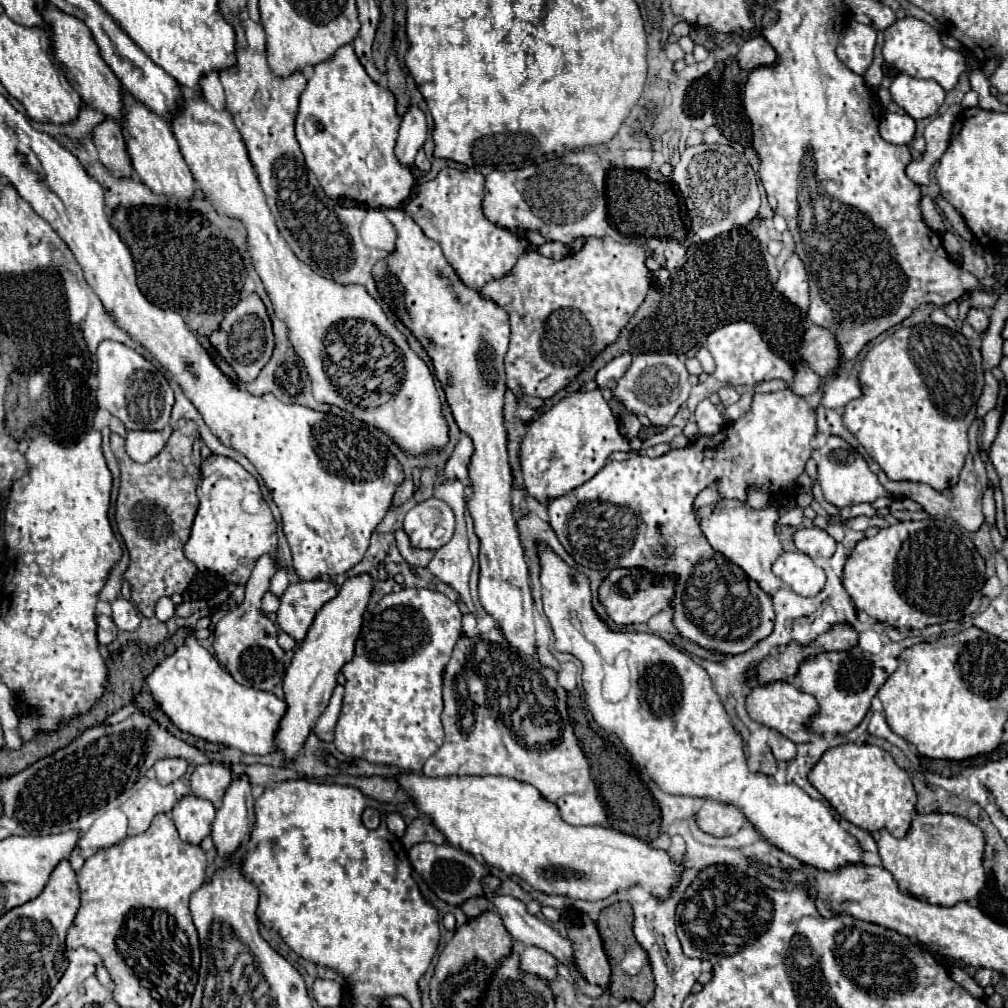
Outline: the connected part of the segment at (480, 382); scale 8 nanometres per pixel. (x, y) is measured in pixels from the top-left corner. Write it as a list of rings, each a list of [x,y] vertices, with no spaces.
[[[383,209],[385,217],[397,231],[395,249],[379,263],[375,263],[371,275],[375,287],[389,307],[389,311],[417,337],[427,351],[435,377],[439,379],[447,405],[461,433],[471,437],[473,455],[469,463],[469,485],[473,489],[467,499],[467,509],[475,523],[475,535],[479,537],[479,599],[489,615],[493,615],[505,639],[523,653],[535,653],[535,625],[533,625],[533,599],[527,581],[527,565],[523,561],[523,547],[517,533],[517,523],[511,509],[511,465],[507,457],[507,431],[503,423],[503,395],[505,395],[505,367],[503,357],[509,345],[509,317],[507,311],[491,299],[481,297],[479,291],[469,289],[451,263],[445,259],[437,241],[423,235],[421,227],[401,209]]]

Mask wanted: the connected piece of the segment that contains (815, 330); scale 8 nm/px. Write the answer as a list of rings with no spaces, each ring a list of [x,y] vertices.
[[[817,325],[807,327],[799,353],[821,377],[833,373],[841,363],[841,347],[835,333]]]

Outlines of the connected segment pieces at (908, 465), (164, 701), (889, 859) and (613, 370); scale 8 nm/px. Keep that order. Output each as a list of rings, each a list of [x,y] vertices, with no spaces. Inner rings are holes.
[[[933,323],[901,327],[881,343],[871,347],[861,371],[859,383],[863,395],[849,401],[843,409],[843,425],[865,447],[891,481],[915,481],[931,485],[935,491],[953,487],[963,469],[969,445],[967,429],[975,419],[975,403],[983,387],[981,351],[961,333]]]
[[[189,635],[183,647],[167,655],[145,679],[153,701],[181,731],[211,743],[225,743],[243,753],[267,755],[275,749],[275,731],[285,701],[267,691],[239,685],[229,671]]]
[[[953,813],[917,815],[903,839],[895,839],[883,829],[877,845],[883,867],[895,877],[899,889],[933,905],[953,907],[961,901],[975,899],[987,881],[983,869],[983,831],[969,819]],[[925,825],[929,825],[929,829],[925,829]]]
[[[623,353],[615,359],[611,359],[603,369],[599,369],[599,373],[595,375],[595,383],[599,389],[615,389],[617,381],[623,377],[623,373],[627,371],[631,363],[631,353]]]

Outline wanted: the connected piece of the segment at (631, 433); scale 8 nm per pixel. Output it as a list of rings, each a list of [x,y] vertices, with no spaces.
[[[627,414],[624,418],[622,418],[620,424],[626,428],[626,437],[628,440],[635,438],[640,431],[639,426],[642,426],[639,419],[635,415],[630,414]]]

